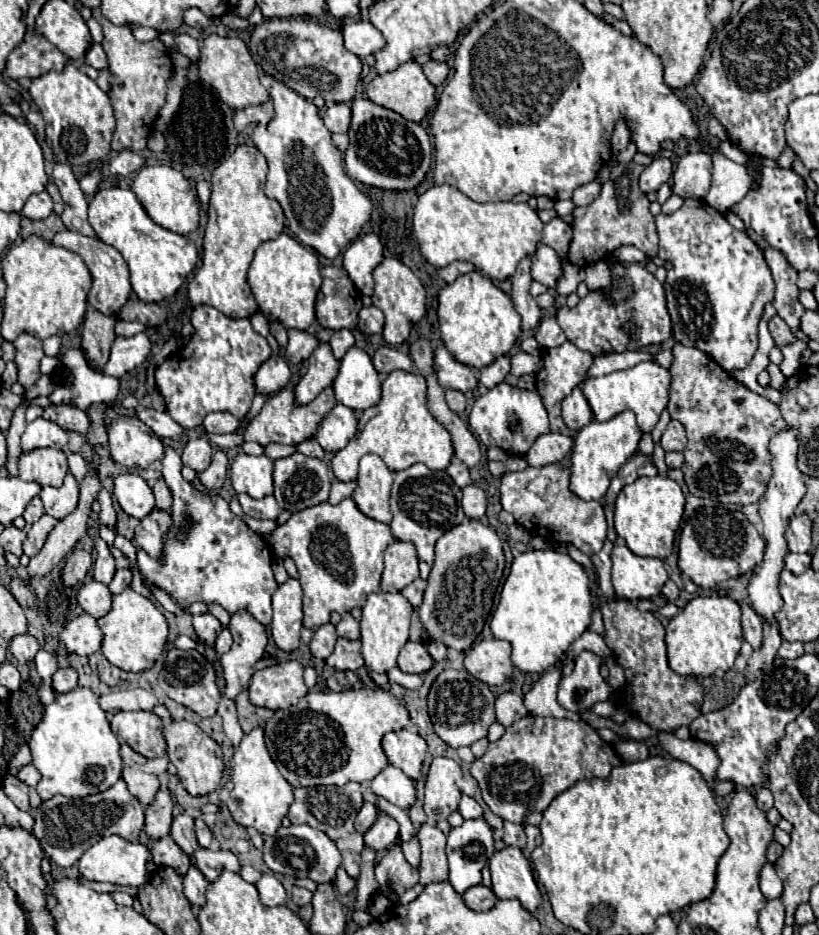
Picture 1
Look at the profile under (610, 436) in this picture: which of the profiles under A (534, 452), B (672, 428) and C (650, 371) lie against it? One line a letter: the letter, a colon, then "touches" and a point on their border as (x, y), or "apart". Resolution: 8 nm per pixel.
A: touches (571, 449)
B: apart
C: touches (619, 413)

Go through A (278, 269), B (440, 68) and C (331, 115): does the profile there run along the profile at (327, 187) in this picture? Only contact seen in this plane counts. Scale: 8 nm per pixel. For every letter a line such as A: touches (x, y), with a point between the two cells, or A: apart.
A: touches (301, 242)
B: apart
C: touches (325, 125)

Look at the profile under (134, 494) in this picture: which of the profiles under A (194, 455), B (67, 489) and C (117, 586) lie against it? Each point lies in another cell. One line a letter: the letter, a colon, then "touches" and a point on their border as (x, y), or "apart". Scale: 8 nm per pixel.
A: apart
B: apart
C: apart

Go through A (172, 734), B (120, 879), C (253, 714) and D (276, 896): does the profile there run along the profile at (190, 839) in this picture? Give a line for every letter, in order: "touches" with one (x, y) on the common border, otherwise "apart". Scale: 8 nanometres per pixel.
A: apart
B: apart
C: apart
D: apart

